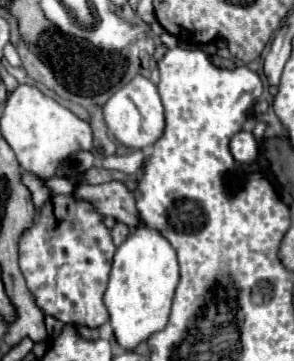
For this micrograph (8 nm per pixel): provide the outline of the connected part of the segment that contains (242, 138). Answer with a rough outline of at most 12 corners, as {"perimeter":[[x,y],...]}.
{"perimeter":[[250,132],[230,138],[230,154],[240,164],[258,158],[258,142]]}

